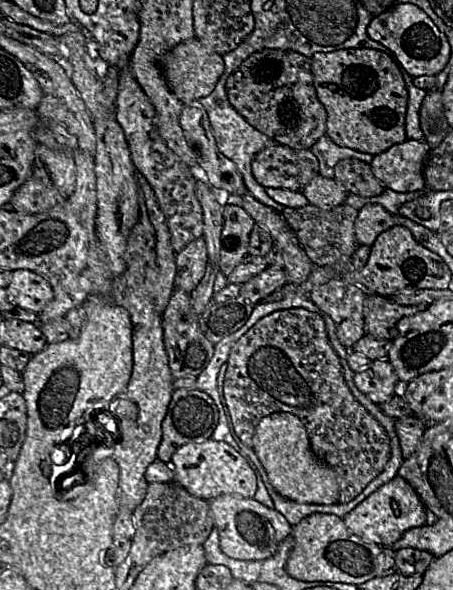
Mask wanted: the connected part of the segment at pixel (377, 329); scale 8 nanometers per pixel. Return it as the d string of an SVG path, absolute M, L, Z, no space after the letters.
M368 293L364 300L365 332L375 339L393 341L398 335L398 321L427 307L428 305L399 305L389 297Z

